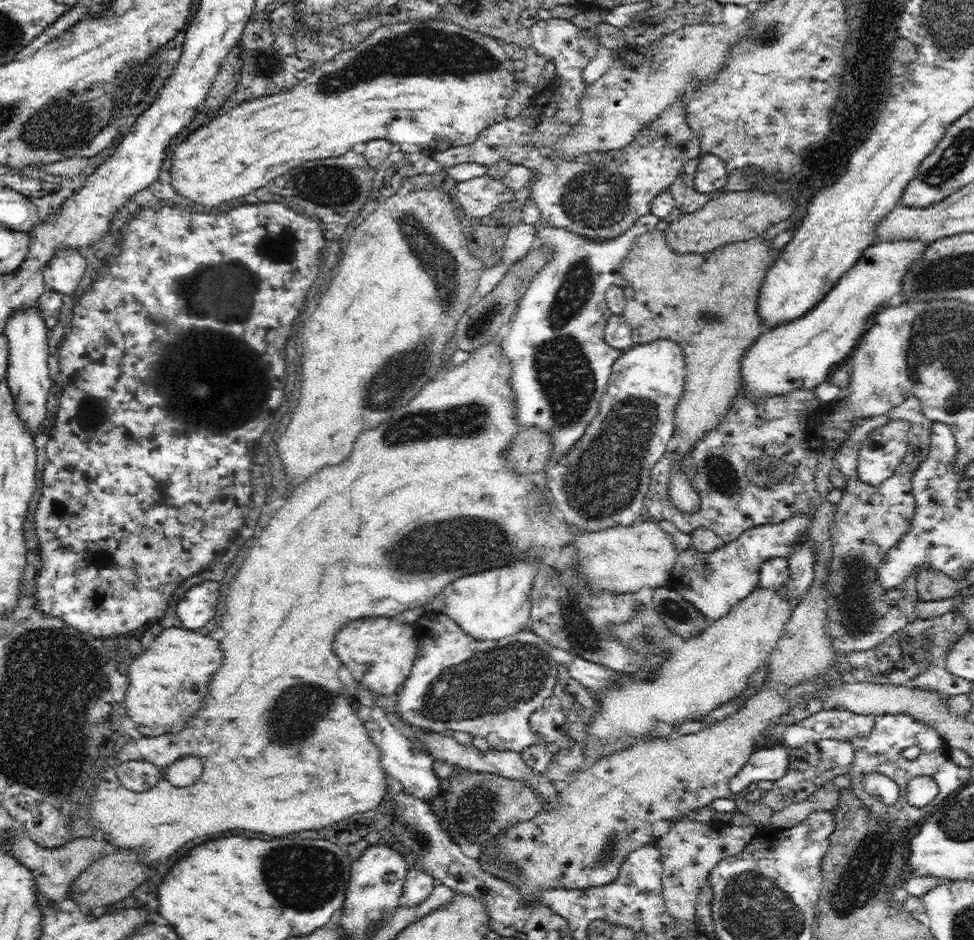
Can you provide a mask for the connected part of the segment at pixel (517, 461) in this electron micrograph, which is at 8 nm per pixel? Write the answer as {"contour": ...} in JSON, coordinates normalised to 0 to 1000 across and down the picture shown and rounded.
{"contour":[[[538,454],[528,466],[522,481],[522,496],[534,500],[536,504],[556,502],[561,491],[568,481],[568,469],[564,462],[554,459],[552,454]]]}

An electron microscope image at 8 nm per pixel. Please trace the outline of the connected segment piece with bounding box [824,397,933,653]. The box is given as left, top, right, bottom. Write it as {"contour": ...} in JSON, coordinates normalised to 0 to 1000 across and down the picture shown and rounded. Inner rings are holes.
{"contour":[[[940,422],[931,423],[926,430],[914,435],[913,439],[897,443],[895,445],[877,445],[875,457],[872,466],[866,471],[866,477],[856,481],[856,491],[862,499],[862,502],[869,507],[869,517],[864,520],[864,530],[858,536],[858,545],[854,549],[854,555],[850,560],[852,567],[852,584],[854,591],[850,598],[851,615],[847,618],[846,627],[850,627],[848,632],[848,667],[852,676],[852,685],[857,694],[874,695],[879,693],[890,693],[906,686],[912,677],[919,673],[924,674],[933,663],[932,657],[926,650],[919,648],[916,644],[908,640],[905,634],[912,629],[903,624],[903,614],[901,605],[908,591],[916,581],[921,580],[924,573],[933,565],[936,550],[939,546],[939,528],[936,521],[936,507],[943,500],[946,491],[953,487],[955,477],[955,460],[958,447],[951,445],[946,434],[944,424]],[[912,447],[926,447],[934,449],[932,460],[933,472],[922,498],[918,500],[916,506],[905,513],[901,517],[895,517],[883,511],[880,490],[882,479],[886,469],[903,452],[910,451]]]}

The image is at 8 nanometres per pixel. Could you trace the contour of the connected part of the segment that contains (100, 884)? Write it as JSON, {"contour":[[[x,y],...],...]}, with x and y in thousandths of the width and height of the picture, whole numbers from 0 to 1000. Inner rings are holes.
{"contour":[[[121,904],[121,909],[119,906],[111,909],[109,913],[105,912],[97,916],[86,928],[83,928],[73,940],[69,953],[90,969],[100,964],[114,963],[136,952],[140,943],[144,943],[150,936],[148,926],[150,926],[150,921],[144,917],[140,906]]]}

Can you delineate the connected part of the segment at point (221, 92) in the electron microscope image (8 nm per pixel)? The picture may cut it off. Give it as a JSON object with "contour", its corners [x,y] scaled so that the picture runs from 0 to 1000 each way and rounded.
{"contour":[[[245,45],[238,49],[238,53],[234,55],[234,60],[230,62],[228,70],[224,72],[224,79],[220,81],[218,87],[217,98],[214,98],[214,103],[209,104],[207,109],[206,118],[211,117],[226,117],[226,111],[232,109],[234,100],[238,100],[238,96],[242,96],[240,91],[246,83],[246,50]]]}

